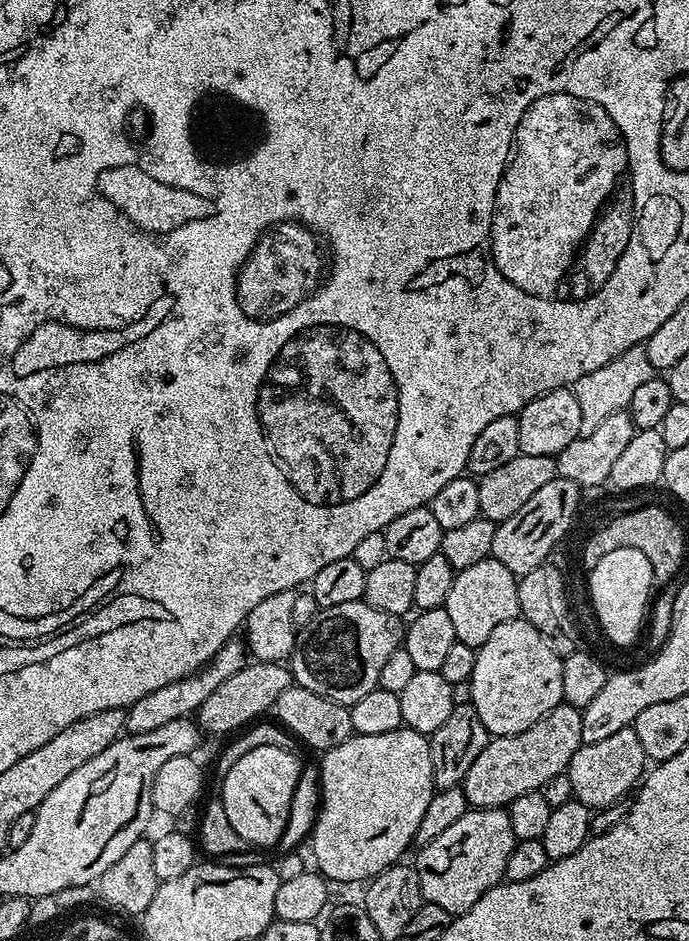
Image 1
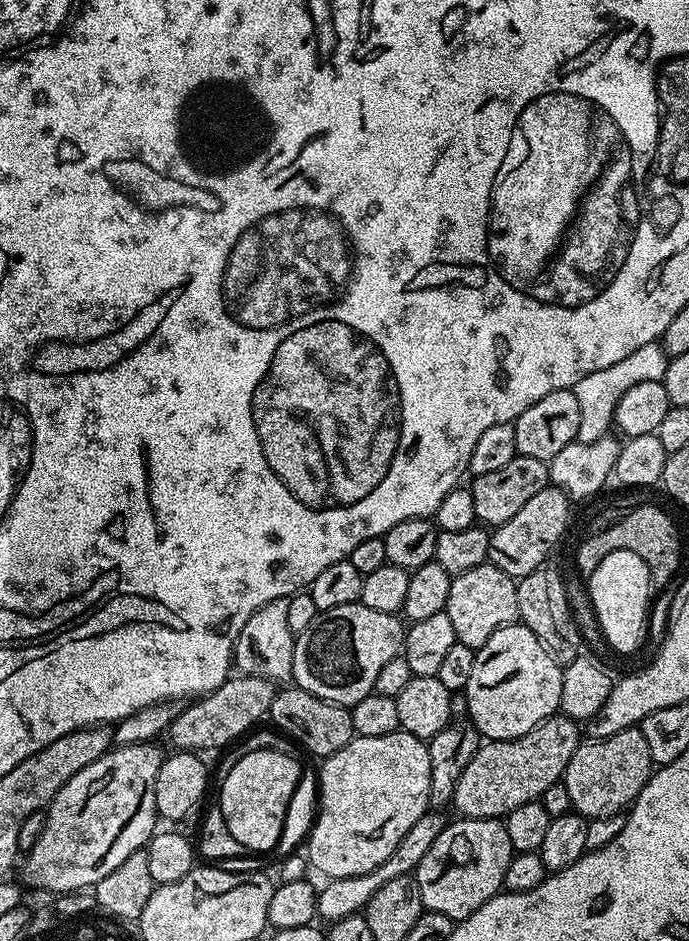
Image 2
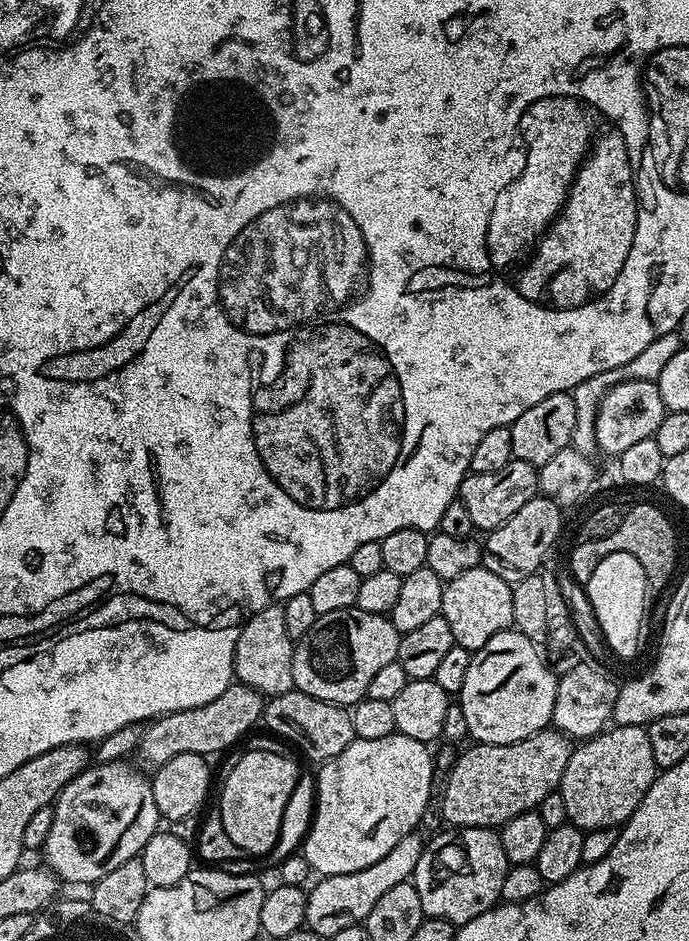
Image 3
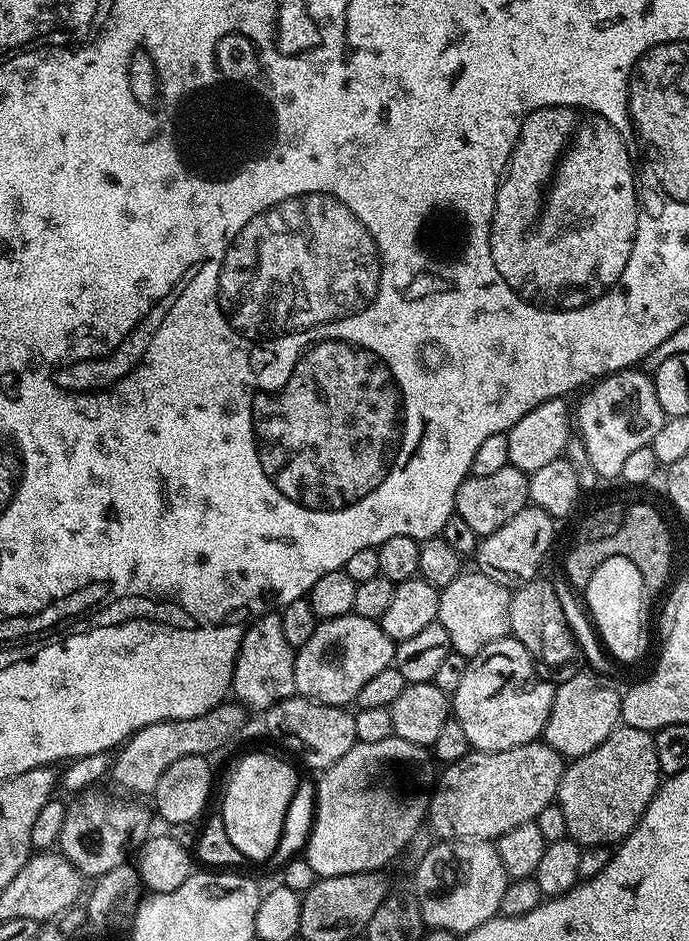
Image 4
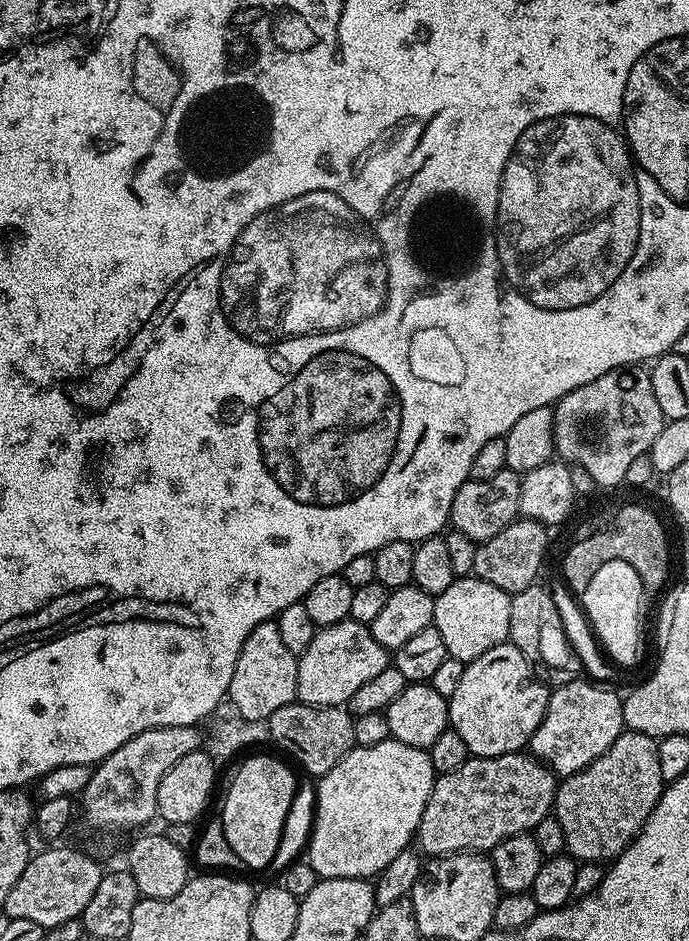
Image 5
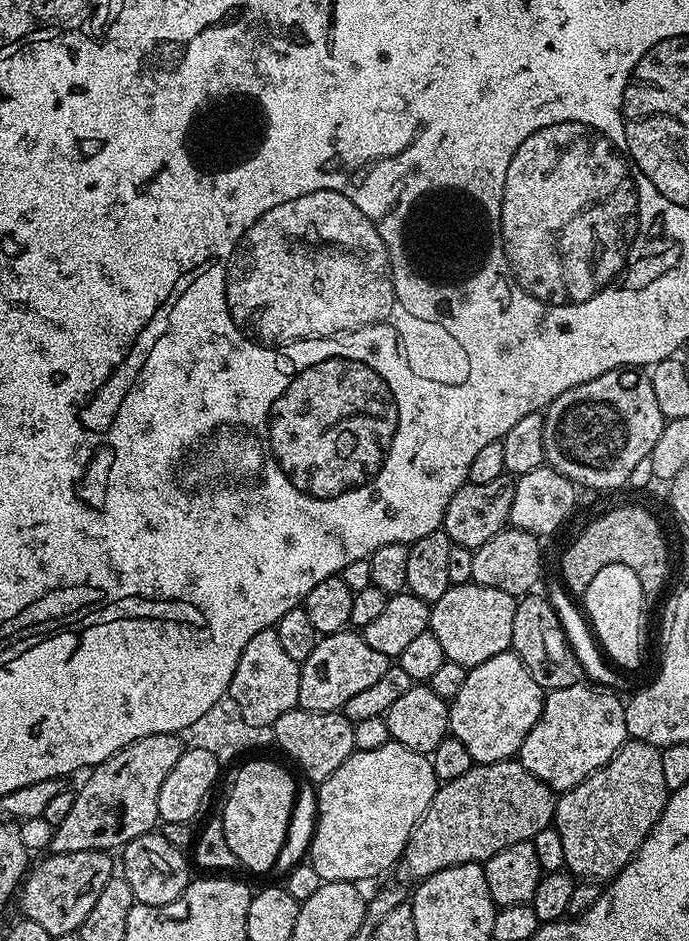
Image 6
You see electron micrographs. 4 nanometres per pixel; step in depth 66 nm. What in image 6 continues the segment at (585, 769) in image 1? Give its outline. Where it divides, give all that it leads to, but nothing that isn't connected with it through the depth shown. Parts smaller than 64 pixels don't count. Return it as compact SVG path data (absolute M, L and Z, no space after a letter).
M629 739L594 774L578 786L559 793L554 827L562 838L564 868L585 881L607 882L632 861L642 842L651 834L669 798L662 775L661 749Z

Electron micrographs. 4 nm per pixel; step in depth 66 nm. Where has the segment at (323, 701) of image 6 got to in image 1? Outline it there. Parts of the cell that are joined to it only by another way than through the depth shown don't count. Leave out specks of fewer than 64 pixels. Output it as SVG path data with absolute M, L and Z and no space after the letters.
M363 598L355 600L354 602L341 602L338 606L320 608L319 611L317 611L316 617L304 628L297 631L296 645L292 651L290 661L292 679L295 683L302 685L306 690L314 690L314 694L322 694L334 702L351 706L354 702L358 702L358 698L363 698L365 694L370 694L370 690L374 690L378 686L378 673L382 670L383 664L390 658L390 654L394 654L394 650L402 647L404 629L405 625L402 623L401 617L395 616L394 614L386 614L386 610L378 610L374 606L370 606Z

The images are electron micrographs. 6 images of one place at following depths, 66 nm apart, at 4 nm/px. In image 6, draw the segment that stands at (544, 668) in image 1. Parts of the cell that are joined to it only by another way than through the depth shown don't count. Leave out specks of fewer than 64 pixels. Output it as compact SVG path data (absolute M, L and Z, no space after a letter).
M509 650L502 654L494 654L494 658L486 658L478 666L468 669L466 682L462 682L462 690L458 690L455 700L451 701L448 710L448 727L451 735L456 737L458 742L466 746L470 758L477 764L493 764L499 760L511 760L517 755L534 722L542 714L542 706L546 692L530 678L526 666L516 656L516 653Z

